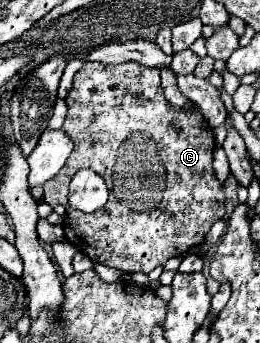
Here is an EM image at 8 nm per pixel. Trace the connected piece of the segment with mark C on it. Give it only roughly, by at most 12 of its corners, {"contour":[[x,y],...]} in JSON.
{"contour":[[86,63],[44,183],[92,167],[108,203],[68,209],[94,263],[150,273],[226,213],[216,139],[160,71]]}

